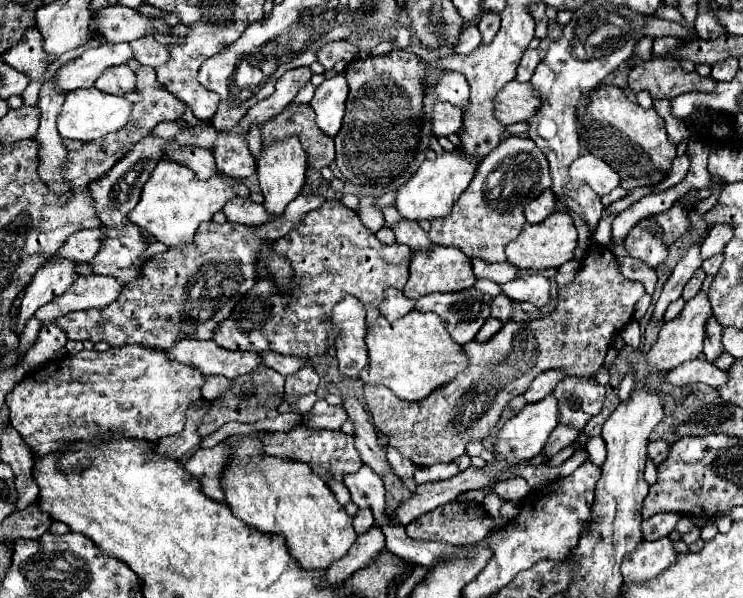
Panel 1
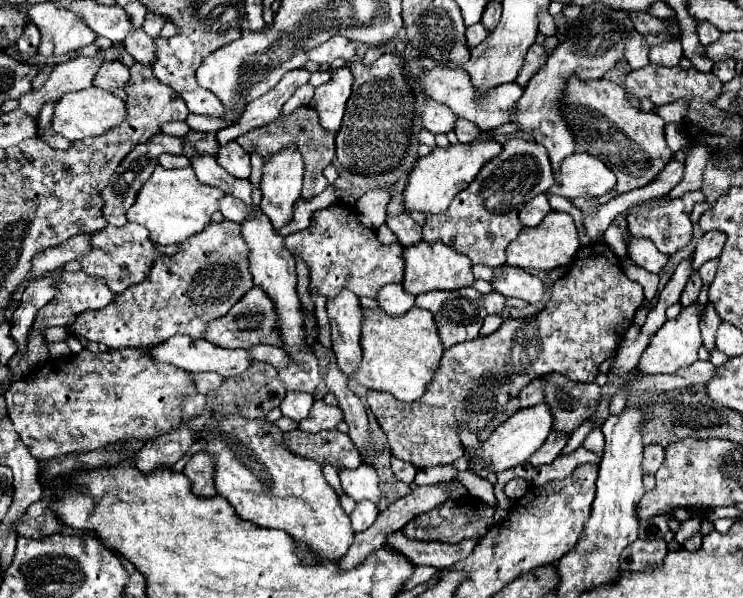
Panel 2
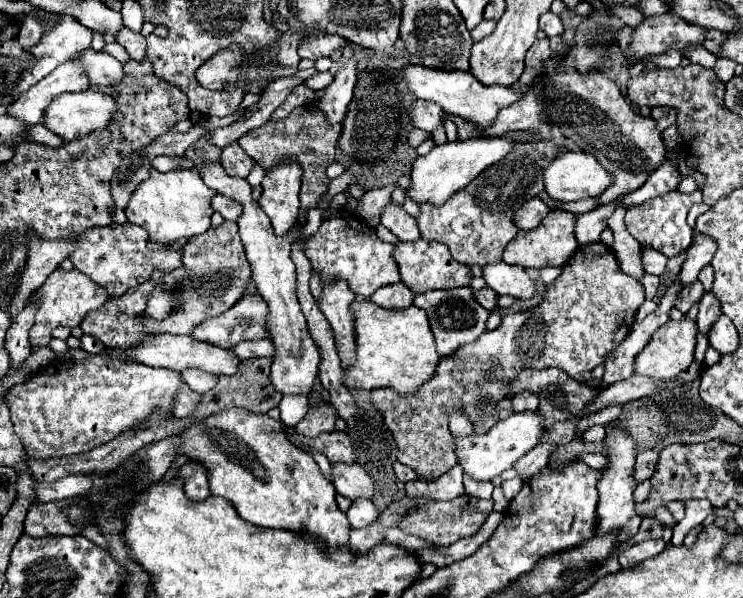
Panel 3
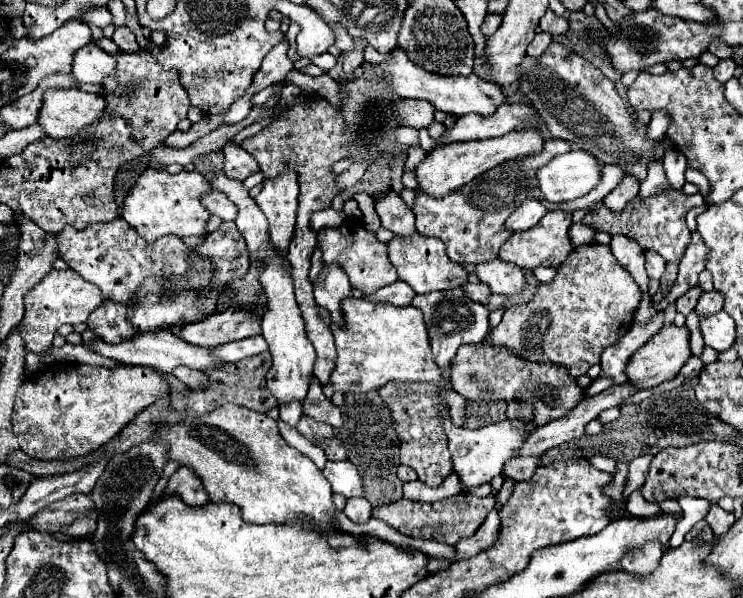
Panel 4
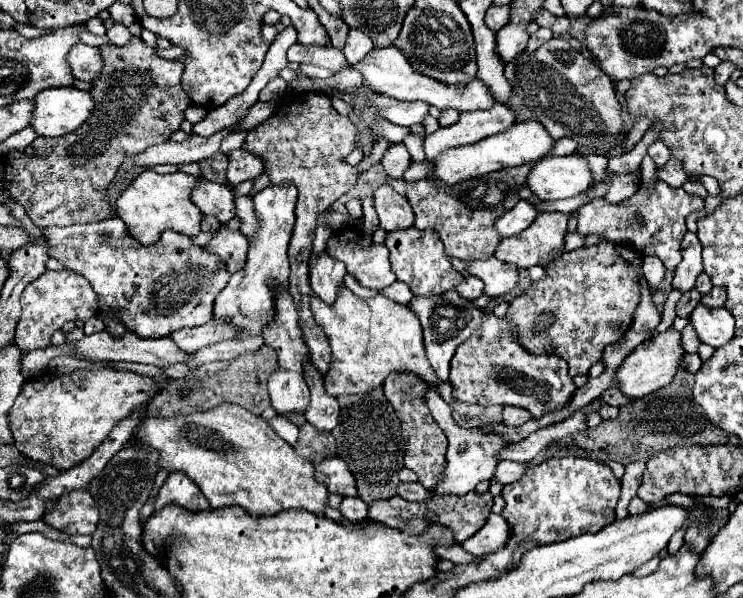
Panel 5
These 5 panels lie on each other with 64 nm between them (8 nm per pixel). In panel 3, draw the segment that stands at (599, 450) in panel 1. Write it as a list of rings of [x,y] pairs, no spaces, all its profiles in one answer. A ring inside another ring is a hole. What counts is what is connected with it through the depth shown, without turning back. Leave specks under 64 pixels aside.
[[[590,426],[584,430],[582,438],[588,438],[592,442],[602,442],[606,438],[606,428],[604,426]]]

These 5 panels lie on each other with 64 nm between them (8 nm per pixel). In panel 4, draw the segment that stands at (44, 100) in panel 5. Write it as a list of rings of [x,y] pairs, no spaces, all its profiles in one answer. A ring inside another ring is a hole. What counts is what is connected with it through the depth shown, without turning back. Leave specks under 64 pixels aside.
[[[54,88],[44,92],[38,124],[50,138],[74,136],[98,120],[102,110],[104,98],[100,94],[88,94],[78,88]]]

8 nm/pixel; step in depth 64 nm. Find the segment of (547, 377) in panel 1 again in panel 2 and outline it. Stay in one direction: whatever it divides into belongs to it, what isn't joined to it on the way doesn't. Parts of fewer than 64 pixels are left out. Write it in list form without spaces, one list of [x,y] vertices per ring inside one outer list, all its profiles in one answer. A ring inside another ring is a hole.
[[[532,380],[526,388],[522,388],[520,394],[518,394],[518,400],[520,400],[520,408],[528,408],[528,406],[540,404],[544,400],[542,388],[540,388],[540,380]]]

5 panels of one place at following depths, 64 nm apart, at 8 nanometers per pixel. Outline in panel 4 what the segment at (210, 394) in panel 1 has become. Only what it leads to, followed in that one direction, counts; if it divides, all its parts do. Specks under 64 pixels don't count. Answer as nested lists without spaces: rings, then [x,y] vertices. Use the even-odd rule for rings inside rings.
[[[178,366],[178,368],[174,368],[172,374],[174,374],[180,382],[184,382],[186,386],[190,386],[190,388],[204,388],[204,384],[206,384],[206,374],[200,372],[200,370],[192,370],[192,368]]]

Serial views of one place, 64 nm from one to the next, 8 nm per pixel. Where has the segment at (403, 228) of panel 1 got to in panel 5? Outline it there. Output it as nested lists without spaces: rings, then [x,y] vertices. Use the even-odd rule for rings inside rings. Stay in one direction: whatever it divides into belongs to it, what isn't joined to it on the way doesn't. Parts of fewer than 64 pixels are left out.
[[[382,184],[374,192],[374,210],[380,218],[380,228],[386,232],[408,228],[414,222],[414,212],[404,196],[394,192],[388,184]]]

